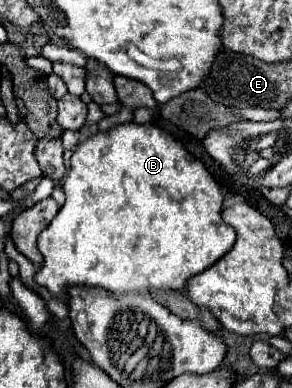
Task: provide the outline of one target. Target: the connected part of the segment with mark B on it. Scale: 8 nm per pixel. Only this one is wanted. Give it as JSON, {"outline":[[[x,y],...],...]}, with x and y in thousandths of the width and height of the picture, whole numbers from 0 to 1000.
{"outline":[[[428,314],[264,371],[216,495],[229,505],[223,526],[134,603],[147,686],[120,706],[120,727],[202,773],[229,773],[236,732],[353,737],[394,758],[455,758],[503,742],[620,747],[647,711],[695,701],[777,655],[812,613],[805,593],[757,562],[764,500],[729,448],[538,320]]]}

